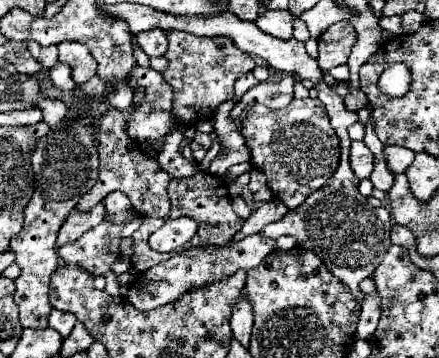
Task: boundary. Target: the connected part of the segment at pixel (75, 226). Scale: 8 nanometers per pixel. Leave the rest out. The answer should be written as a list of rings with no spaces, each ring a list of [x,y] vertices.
[[[96,204],[94,208],[88,208],[88,210],[78,210],[74,208],[66,220],[66,224],[60,228],[60,234],[58,234],[58,244],[66,244],[70,240],[76,240],[82,236],[82,232],[98,226],[104,218],[106,210],[104,210],[104,204]]]

